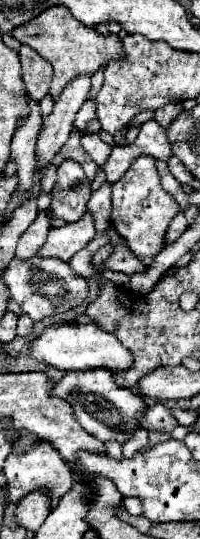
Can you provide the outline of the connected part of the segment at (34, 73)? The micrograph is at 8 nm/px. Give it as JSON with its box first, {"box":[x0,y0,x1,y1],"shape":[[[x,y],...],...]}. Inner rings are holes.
{"box":[19,45,53,101],"shape":[[[27,45],[19,49],[19,57],[25,87],[35,101],[41,101],[49,93],[49,81],[53,77],[53,69],[49,69],[49,63],[41,61],[41,57],[37,57],[37,53],[33,53],[33,49],[29,49]]]}

